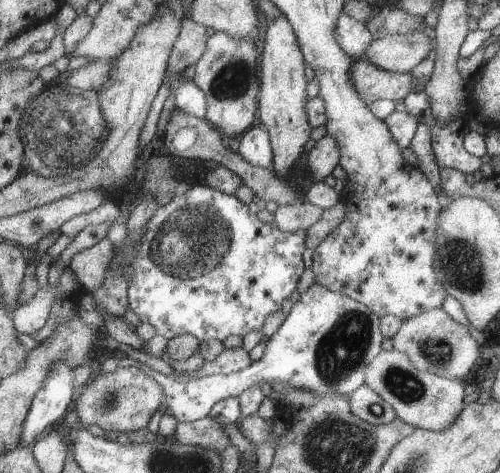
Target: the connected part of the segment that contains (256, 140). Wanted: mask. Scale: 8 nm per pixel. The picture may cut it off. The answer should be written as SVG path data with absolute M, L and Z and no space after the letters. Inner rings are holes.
M260 125L252 127L239 138L239 156L248 163L261 168L273 169L273 151L270 149L270 133L260 129Z

